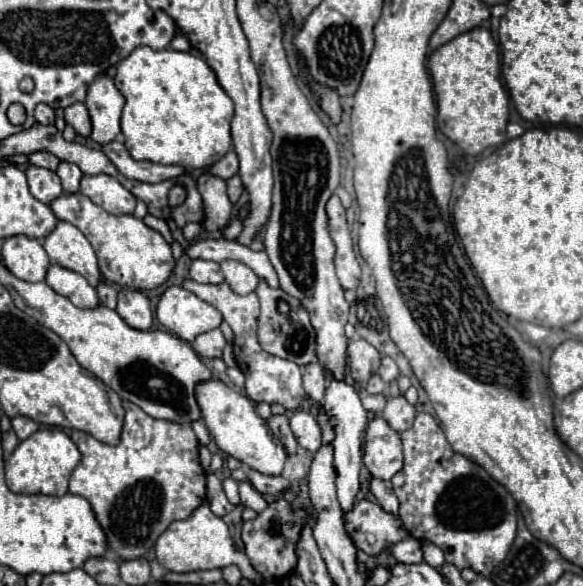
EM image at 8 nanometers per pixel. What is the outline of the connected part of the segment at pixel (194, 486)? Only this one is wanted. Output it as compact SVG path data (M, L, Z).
M122 401L122 405L126 417L120 441L116 445L96 441L84 431L72 431L70 437L80 449L82 461L70 475L70 493L88 499L106 535L108 549L126 561L146 555L172 521L188 519L190 513L206 501L206 473L200 465L198 439L190 425L180 427L180 423L168 423L168 419L152 419L130 401Z

